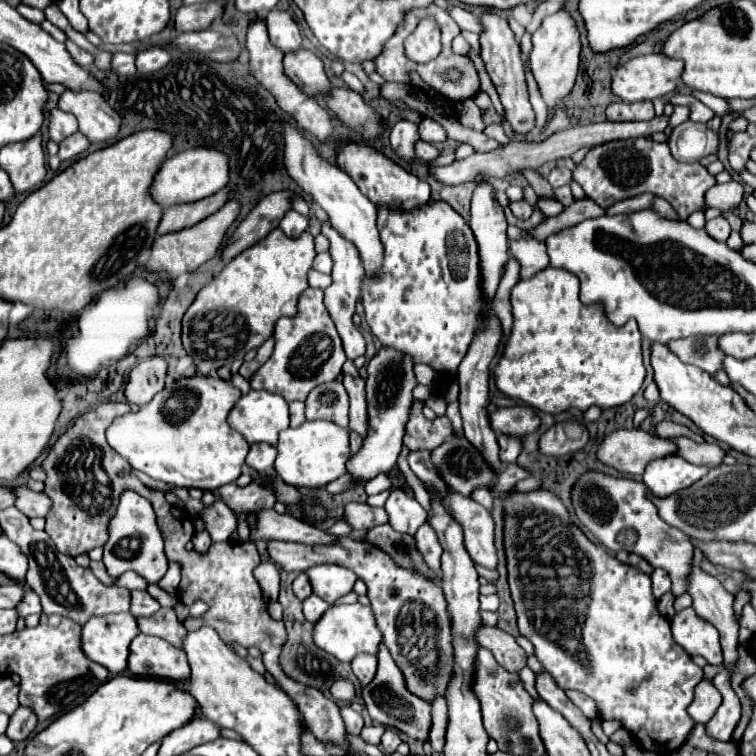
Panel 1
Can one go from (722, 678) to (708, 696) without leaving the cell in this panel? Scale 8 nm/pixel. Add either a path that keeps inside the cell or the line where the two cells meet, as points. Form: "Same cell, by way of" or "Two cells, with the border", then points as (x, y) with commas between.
Two cells, with the border (704, 725), (713, 718), (722, 702), (721, 693), (714, 687), (713, 681)

